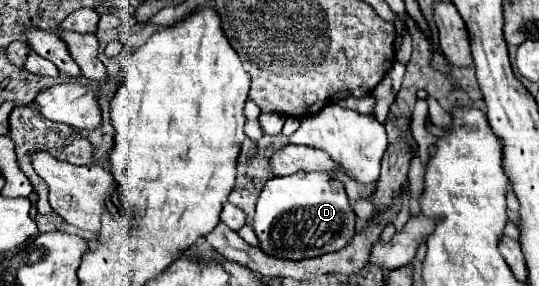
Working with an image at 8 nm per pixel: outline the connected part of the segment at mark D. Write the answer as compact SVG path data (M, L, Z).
M298 171L294 175L272 177L266 181L256 205L252 227L264 253L282 259L308 259L346 247L356 235L356 215L348 203L342 181L330 177L328 173Z

